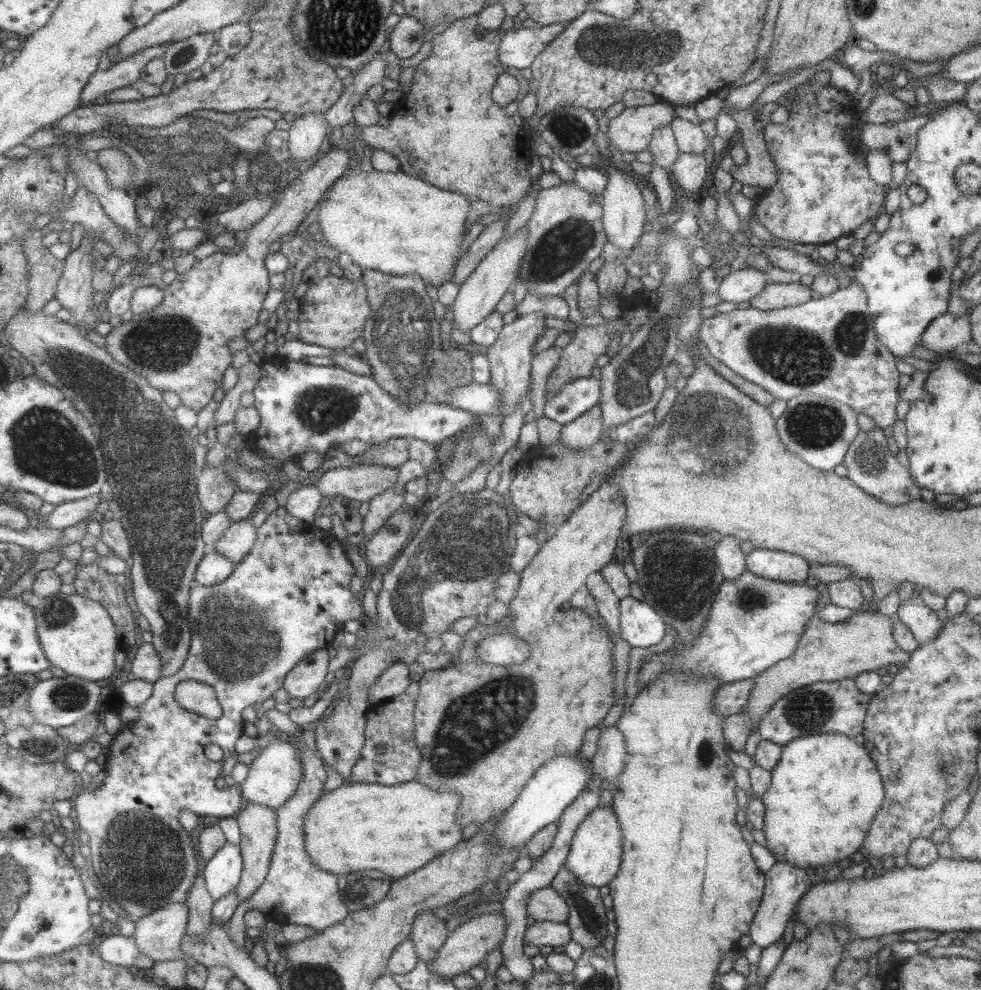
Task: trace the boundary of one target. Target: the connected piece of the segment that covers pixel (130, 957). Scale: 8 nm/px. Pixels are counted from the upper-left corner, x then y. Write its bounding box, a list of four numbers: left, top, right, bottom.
[97,936,154,969]

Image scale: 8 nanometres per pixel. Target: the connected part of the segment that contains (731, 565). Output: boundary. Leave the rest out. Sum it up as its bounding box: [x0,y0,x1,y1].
[713,535,746,579]

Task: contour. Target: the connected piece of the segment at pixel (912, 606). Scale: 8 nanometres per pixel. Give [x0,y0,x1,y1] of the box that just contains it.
[896,591,942,645]

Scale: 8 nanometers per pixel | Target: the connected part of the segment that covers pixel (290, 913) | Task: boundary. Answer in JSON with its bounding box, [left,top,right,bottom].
[223,707,348,953]

